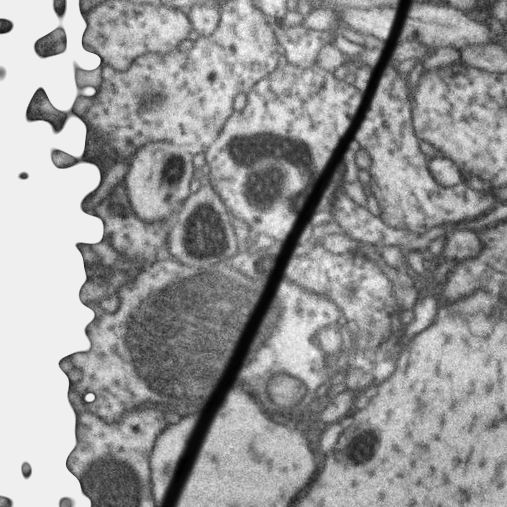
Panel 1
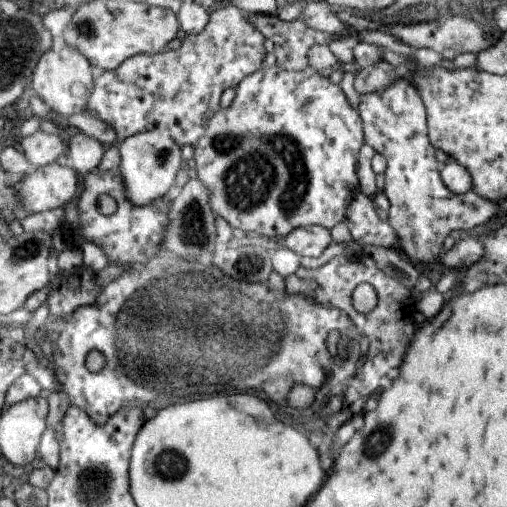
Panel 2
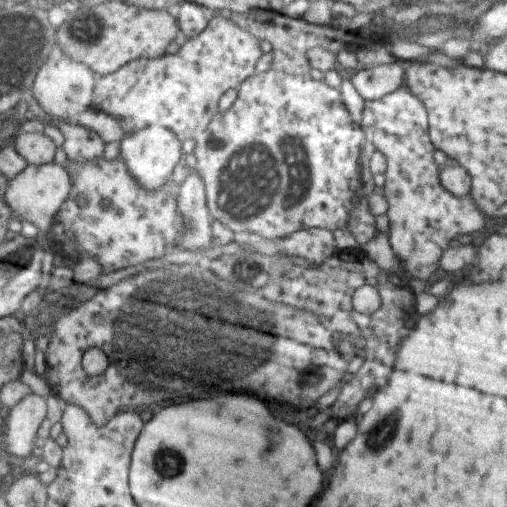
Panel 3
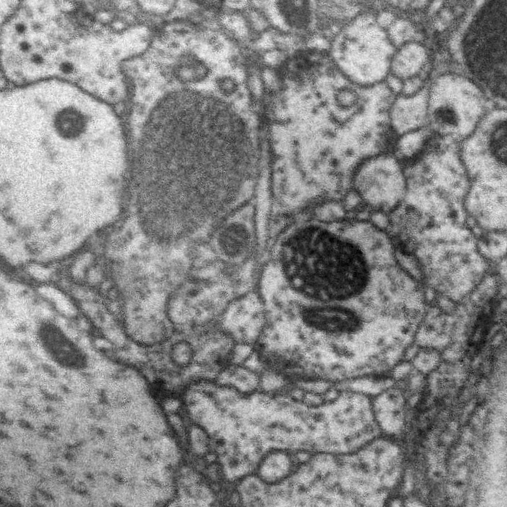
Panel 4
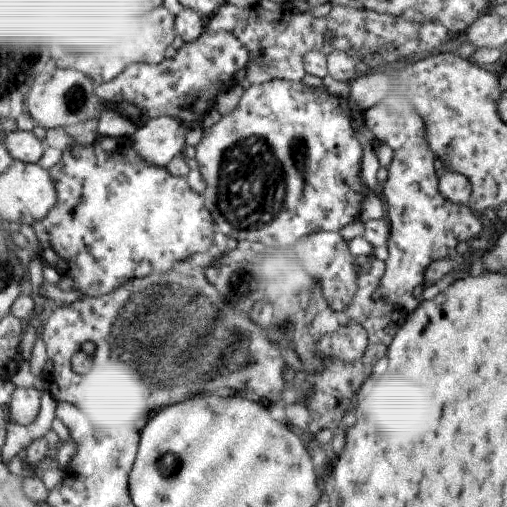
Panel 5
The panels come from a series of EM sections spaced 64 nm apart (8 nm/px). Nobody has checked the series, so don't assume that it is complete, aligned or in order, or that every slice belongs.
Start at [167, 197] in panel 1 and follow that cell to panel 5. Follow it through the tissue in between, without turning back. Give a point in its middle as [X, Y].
[159, 140]

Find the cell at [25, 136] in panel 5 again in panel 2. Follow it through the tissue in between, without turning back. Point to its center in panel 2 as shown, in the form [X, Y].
[41, 149]

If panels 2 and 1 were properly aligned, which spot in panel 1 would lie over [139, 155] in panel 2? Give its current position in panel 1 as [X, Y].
[151, 159]

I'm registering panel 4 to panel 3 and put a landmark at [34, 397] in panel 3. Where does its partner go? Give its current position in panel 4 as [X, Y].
[165, 7]

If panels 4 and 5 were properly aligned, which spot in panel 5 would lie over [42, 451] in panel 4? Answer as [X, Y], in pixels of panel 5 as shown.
[495, 413]

